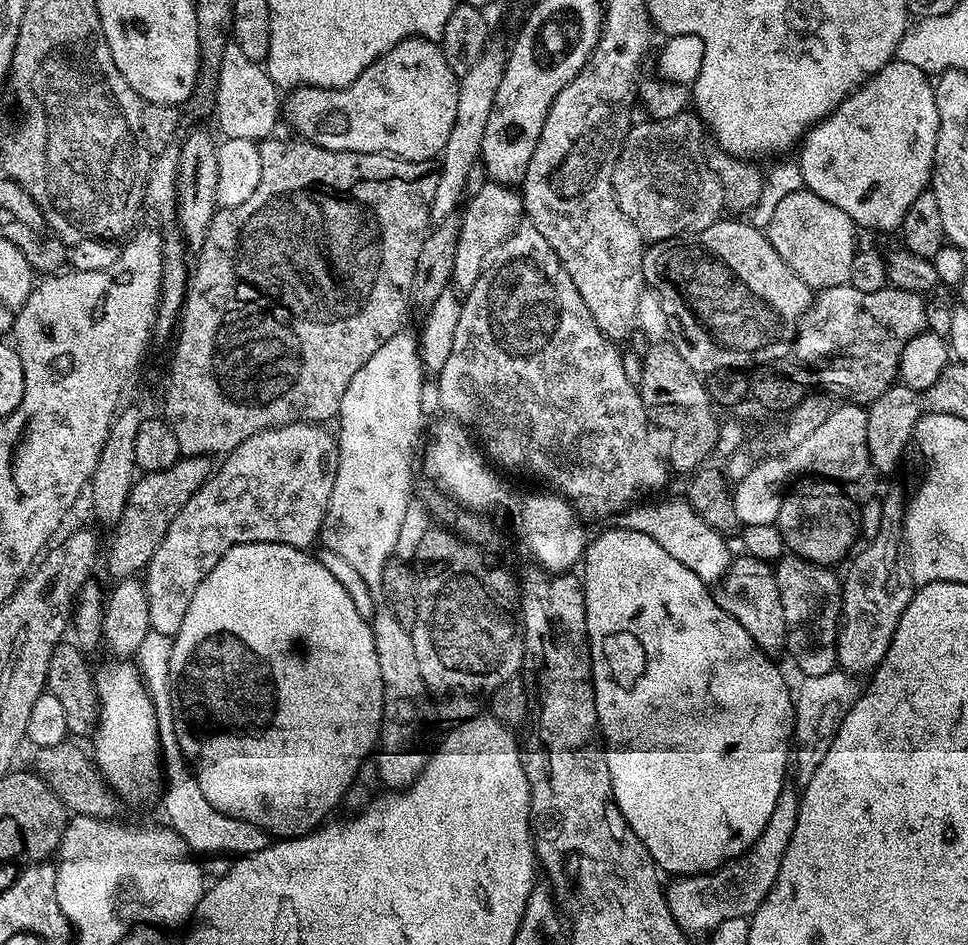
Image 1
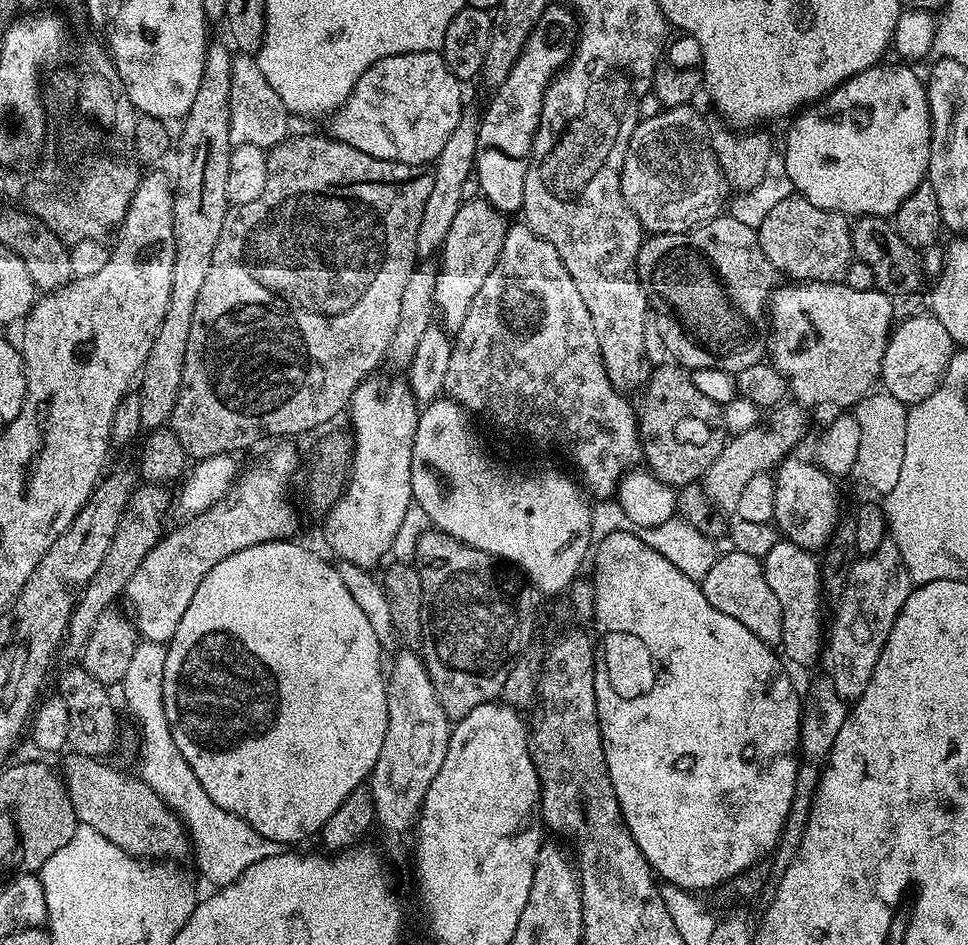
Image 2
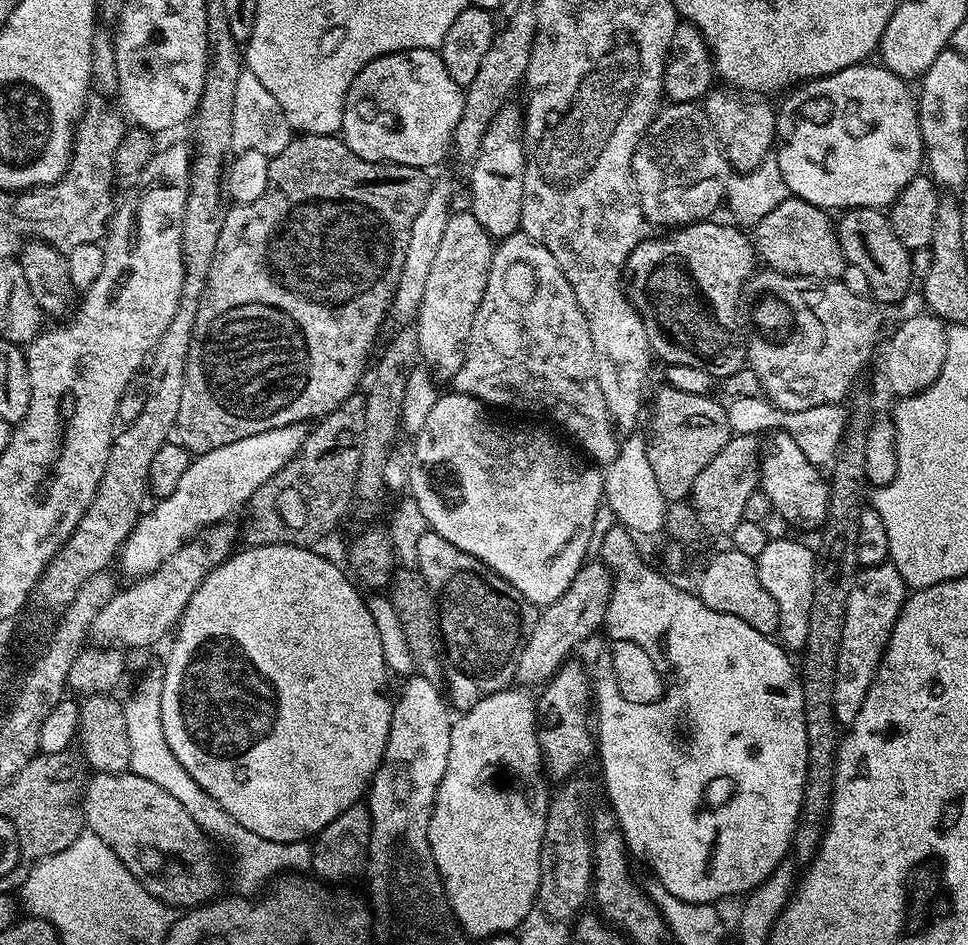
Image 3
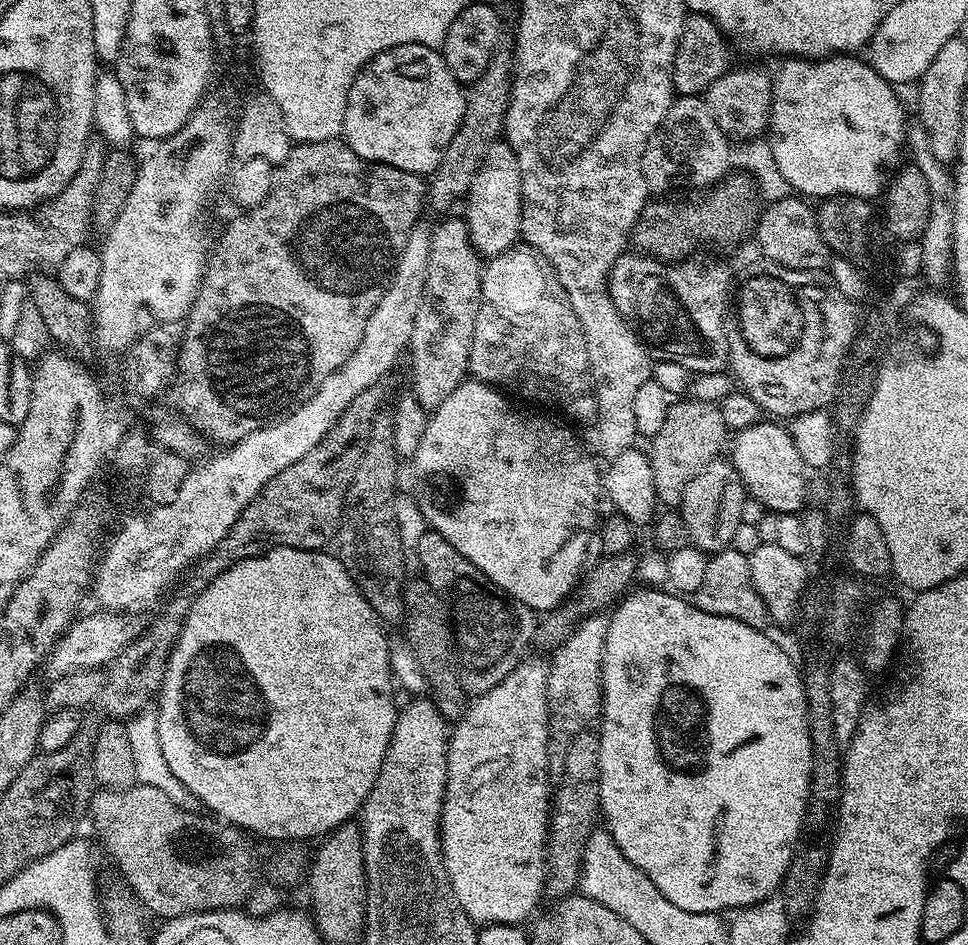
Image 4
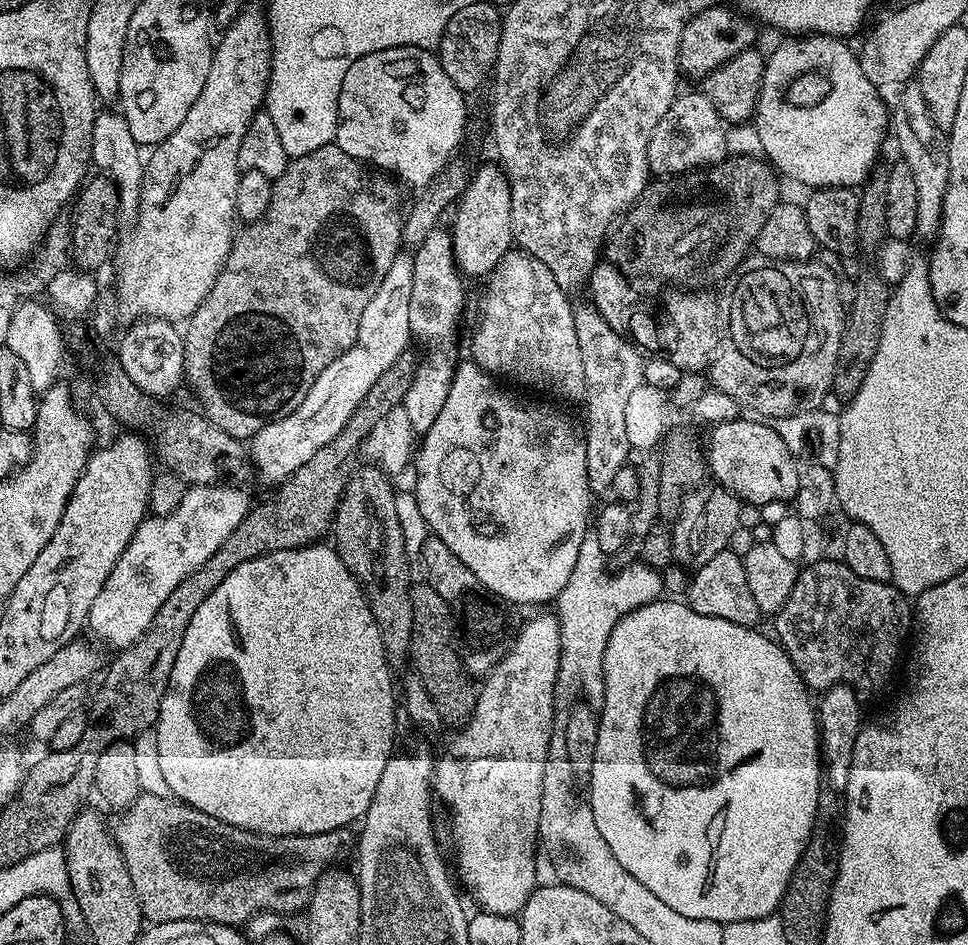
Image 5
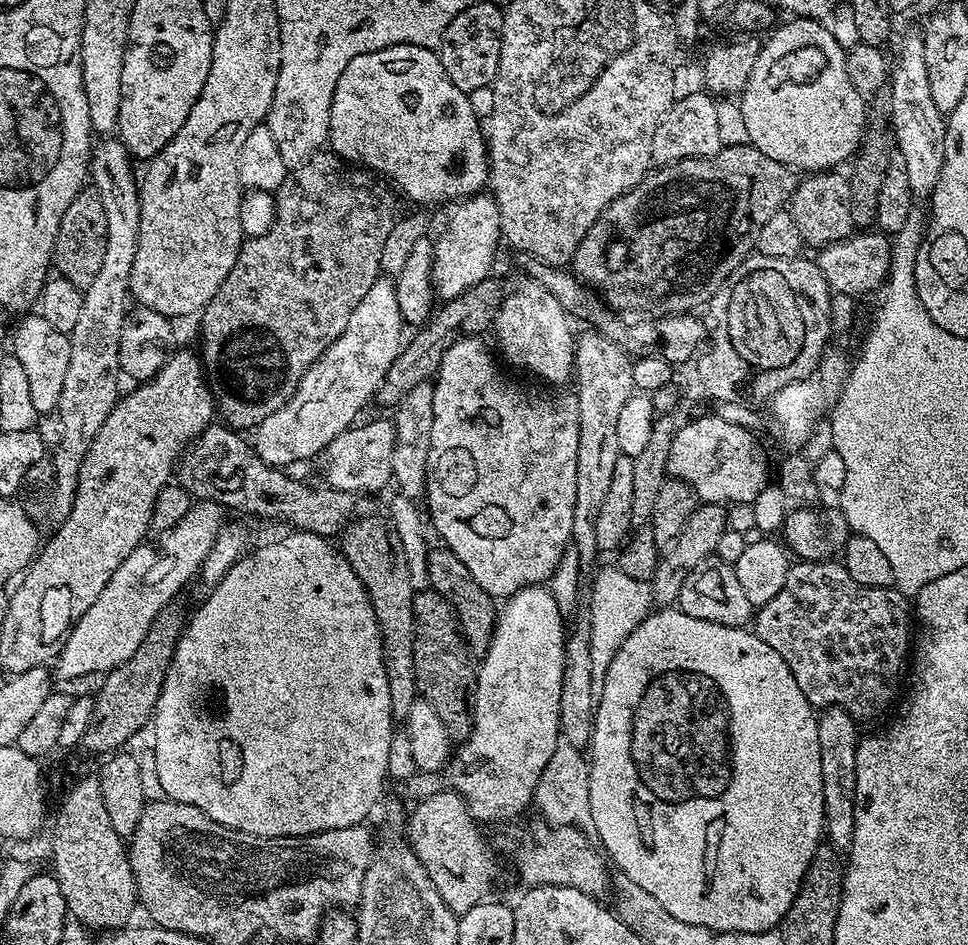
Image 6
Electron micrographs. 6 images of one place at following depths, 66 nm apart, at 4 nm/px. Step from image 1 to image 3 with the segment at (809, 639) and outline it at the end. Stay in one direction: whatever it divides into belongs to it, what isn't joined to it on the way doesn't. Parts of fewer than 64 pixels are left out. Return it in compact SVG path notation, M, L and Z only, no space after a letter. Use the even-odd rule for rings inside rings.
M769 539L768 545L755 558L756 569L758 570L758 578L762 582L762 586L766 586L766 594L770 594L770 598L774 598L774 602L778 605L778 640L785 649L796 650L803 649L807 642L807 635L810 629L810 610L811 599L814 598L814 570L815 570L815 551L804 544L799 544L796 540L776 540Z

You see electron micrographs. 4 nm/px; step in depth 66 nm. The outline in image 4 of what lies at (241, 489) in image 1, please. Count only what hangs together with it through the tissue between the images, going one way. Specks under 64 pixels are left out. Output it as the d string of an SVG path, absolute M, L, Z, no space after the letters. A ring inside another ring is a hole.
M99 611L93 616L81 615L61 636L42 666L42 672L49 676L47 678L49 681L69 676L78 670L111 665L112 661L118 658L120 651L141 635L141 625L136 625L131 615L121 614L119 611Z

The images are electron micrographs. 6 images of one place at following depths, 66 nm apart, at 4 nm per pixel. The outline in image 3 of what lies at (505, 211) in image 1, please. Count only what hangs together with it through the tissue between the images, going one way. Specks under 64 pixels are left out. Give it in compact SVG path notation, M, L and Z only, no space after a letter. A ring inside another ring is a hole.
M453 211L449 215L446 222L446 230L442 233L442 242L439 243L434 262L430 266L430 278L426 278L426 290L422 290L420 309L414 317L420 356L423 363L441 381L443 381L442 379L444 379L444 382L451 381L452 377L458 374L458 370L462 366L464 350L470 338L470 330L474 326L474 314L478 310L486 290L493 251L493 237L489 236L488 231L478 222L478 218L472 216L471 211Z

